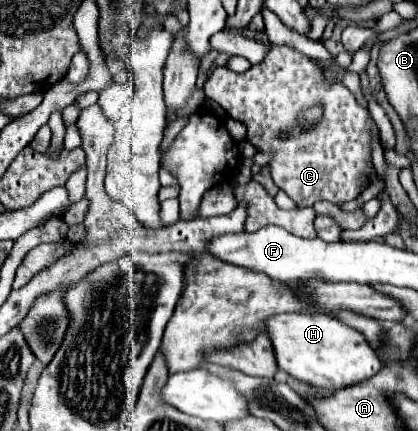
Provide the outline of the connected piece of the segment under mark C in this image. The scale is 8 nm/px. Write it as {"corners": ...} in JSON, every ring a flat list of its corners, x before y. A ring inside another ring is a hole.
{"corners":[[260,31,256,41,268,47,264,61,242,75,226,67,214,69,204,85,206,99,216,101,232,119,244,123,246,141,260,153,270,153,268,167,274,183,298,207,312,207,322,199,336,205,356,199,362,187,372,185,372,141,380,139,370,111,358,103,350,89,326,83,322,67,308,55,288,45,270,43,266,31],[314,105,322,105,322,119,312,129,282,139,280,133,298,133,298,113]]}

